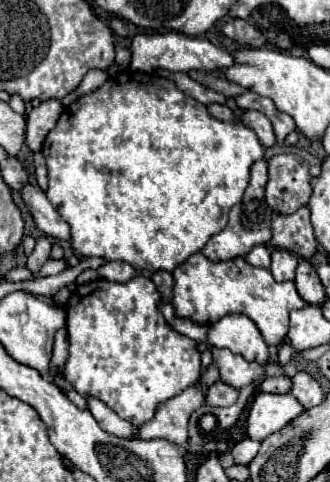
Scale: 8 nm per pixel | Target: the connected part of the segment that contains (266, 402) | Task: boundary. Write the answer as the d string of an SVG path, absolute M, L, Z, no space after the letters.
M258 393L248 415L248 437L262 441L296 419L302 411L302 403L292 393Z

